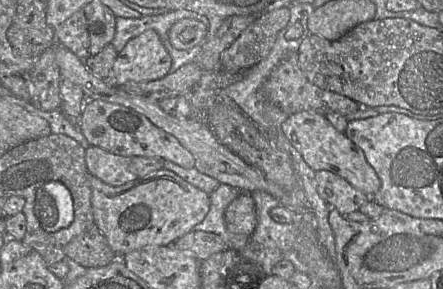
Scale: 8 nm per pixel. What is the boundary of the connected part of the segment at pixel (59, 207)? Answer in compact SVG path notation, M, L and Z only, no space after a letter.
M59 181L47 182L36 190L34 213L46 232L57 232L74 220L73 199L69 189Z

